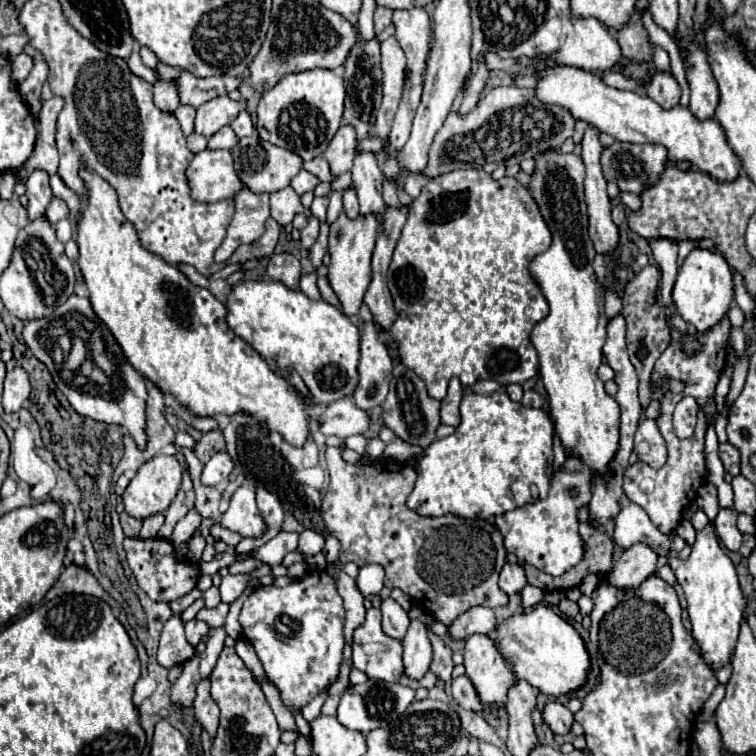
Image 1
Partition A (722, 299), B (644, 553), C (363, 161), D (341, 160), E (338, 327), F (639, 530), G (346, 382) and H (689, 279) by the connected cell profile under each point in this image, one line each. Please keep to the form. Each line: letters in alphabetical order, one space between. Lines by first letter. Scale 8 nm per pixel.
A H
B
C
D
E G
F

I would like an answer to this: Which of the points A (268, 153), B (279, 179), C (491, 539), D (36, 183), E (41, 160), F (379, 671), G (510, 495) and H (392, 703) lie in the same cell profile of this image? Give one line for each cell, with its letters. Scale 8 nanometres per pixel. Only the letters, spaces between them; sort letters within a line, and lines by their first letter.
A B
C
D
E
F
G
H

